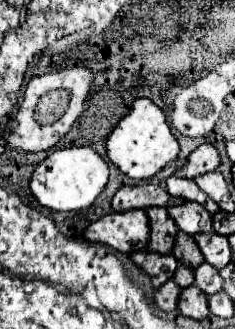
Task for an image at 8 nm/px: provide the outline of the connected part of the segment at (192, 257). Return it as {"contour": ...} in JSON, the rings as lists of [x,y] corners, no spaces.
{"contour":[[[178,232],[172,254],[178,258],[180,264],[190,266],[192,270],[196,270],[200,264],[204,264],[204,258],[202,258],[202,252],[198,250],[198,244],[194,244],[194,238],[188,236],[186,232]]]}

